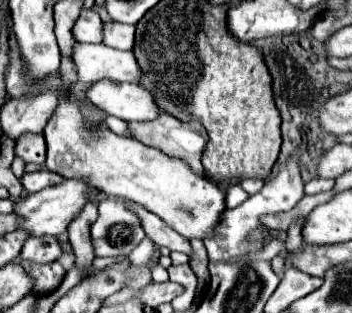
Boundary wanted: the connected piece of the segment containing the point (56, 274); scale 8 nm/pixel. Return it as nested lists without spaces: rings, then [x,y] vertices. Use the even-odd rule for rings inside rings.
[[[58,261],[48,265],[34,265],[34,263],[20,263],[34,279],[34,291],[38,293],[52,293],[62,283],[66,271]]]

